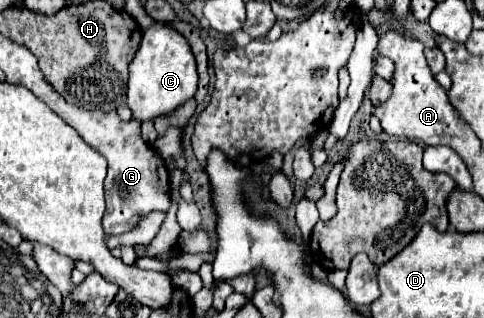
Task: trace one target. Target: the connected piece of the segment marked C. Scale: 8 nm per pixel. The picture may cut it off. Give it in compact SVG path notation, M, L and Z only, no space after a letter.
M155 23L143 31L143 39L135 59L129 65L127 81L127 105L133 117L139 121L153 121L157 117L169 115L175 107L187 103L197 93L197 67L191 47L183 35L173 31L169 25Z

